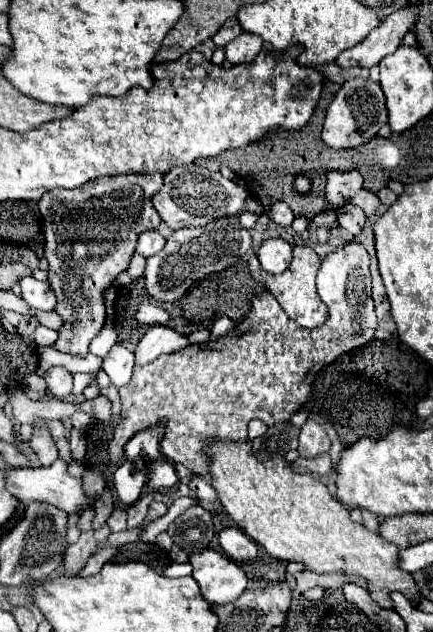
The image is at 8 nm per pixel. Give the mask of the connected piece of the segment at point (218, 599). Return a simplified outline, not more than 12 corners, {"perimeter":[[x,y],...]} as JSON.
{"perimeter":[[207,549],[191,555],[203,597],[225,605],[247,585],[243,569]]}

